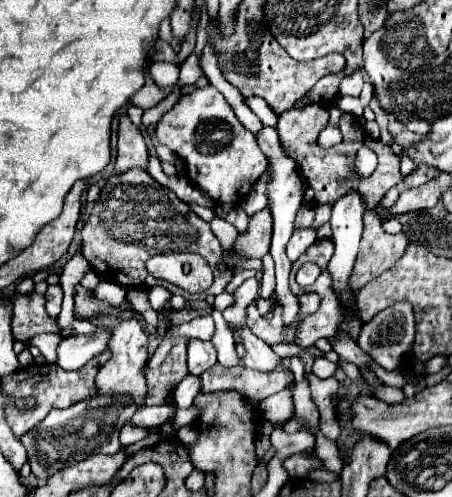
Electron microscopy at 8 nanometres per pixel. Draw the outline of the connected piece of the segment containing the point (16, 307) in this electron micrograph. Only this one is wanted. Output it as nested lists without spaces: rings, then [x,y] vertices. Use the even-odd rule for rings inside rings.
[[[37,293],[29,295],[9,295],[11,299],[11,329],[13,329],[13,339],[21,341],[25,347],[29,345],[29,339],[39,335],[39,333],[61,333],[61,327],[57,319],[53,319],[45,311],[45,297]]]

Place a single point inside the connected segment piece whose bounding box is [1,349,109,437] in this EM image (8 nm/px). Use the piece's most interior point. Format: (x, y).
(51, 386)

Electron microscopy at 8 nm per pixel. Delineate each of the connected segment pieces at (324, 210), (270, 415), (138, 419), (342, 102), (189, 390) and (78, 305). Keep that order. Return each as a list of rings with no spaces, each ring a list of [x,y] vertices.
[[[321,203],[321,205],[317,205],[317,209],[315,209],[315,223],[313,223],[313,229],[317,229],[321,223],[327,223],[327,221],[329,221],[331,207],[333,207],[333,203]]]
[[[283,389],[281,393],[275,393],[267,399],[263,399],[259,403],[259,411],[263,419],[269,419],[271,423],[281,423],[281,421],[289,421],[289,417],[293,415],[293,399],[291,393],[287,389]]]
[[[165,405],[143,407],[131,417],[131,423],[139,425],[139,427],[155,429],[155,427],[161,427],[163,423],[167,423],[171,417],[173,417],[173,409],[171,407],[165,407]]]
[[[339,97],[337,107],[339,107],[341,111],[349,111],[349,113],[353,113],[355,117],[361,117],[361,115],[363,115],[363,107],[361,107],[359,99],[353,99],[353,97]]]
[[[188,374],[174,390],[174,399],[177,407],[183,409],[190,407],[200,389],[200,377]]]
[[[79,285],[75,291],[73,317],[79,321],[91,321],[91,319],[103,319],[107,315],[111,315],[111,305],[107,301],[97,299],[93,291]]]

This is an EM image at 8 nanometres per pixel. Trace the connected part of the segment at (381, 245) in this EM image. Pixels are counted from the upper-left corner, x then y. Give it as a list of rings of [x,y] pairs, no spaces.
[[[377,211],[365,213],[365,231],[361,237],[359,255],[351,275],[353,293],[357,295],[361,287],[377,279],[377,275],[383,275],[385,271],[389,271],[389,267],[393,267],[393,263],[401,259],[405,249],[407,249],[407,239],[403,233],[397,233],[397,235],[385,233],[381,229]]]

